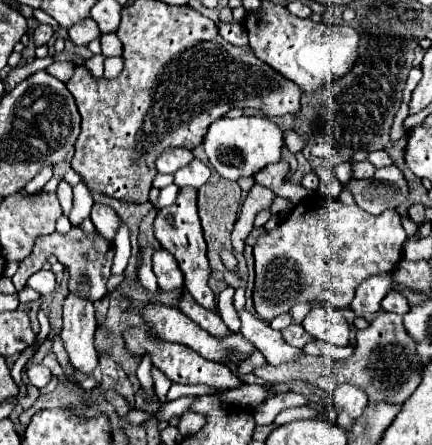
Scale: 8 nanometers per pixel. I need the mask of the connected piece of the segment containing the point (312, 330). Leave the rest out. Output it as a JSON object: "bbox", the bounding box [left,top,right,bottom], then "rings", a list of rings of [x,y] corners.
{"bbox":[302,307,350,345],"rings":[[[312,307],[312,311],[302,321],[302,327],[320,341],[330,345],[348,345],[350,325],[342,317],[340,311],[332,307]]]}

